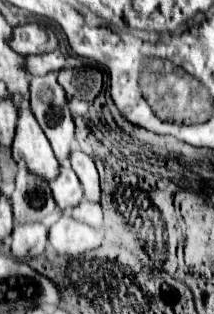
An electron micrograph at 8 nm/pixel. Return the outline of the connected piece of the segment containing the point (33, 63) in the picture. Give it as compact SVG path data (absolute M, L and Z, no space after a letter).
M56 49L52 53L42 53L42 55L26 55L24 57L24 71L32 75L46 75L48 71L60 71L66 67L64 55Z

